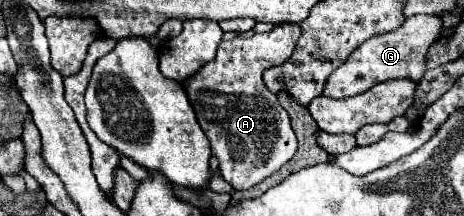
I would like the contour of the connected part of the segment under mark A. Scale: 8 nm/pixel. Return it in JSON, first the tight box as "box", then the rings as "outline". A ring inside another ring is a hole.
{"box":[183,23,301,191],"outline":[[[297,23],[275,25],[271,33],[221,41],[213,61],[203,65],[193,77],[183,81],[189,103],[193,105],[199,125],[211,141],[213,155],[219,159],[219,171],[235,191],[251,189],[275,171],[279,171],[297,151],[297,139],[291,129],[287,111],[279,105],[263,83],[263,71],[285,63],[291,57],[301,27]]]}

